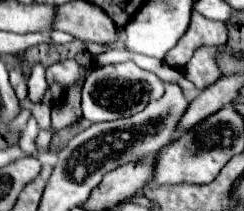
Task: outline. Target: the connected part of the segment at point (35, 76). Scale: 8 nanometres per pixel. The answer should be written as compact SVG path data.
M36 64L31 69L27 81L28 97L32 103L39 103L44 97L48 87L46 82L45 69L42 65Z

